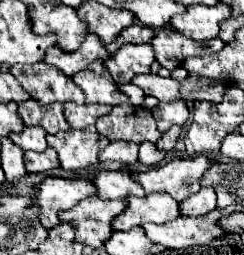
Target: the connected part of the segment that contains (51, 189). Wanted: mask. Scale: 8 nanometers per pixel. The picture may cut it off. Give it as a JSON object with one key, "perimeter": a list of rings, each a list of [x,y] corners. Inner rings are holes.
{"perimeter":[[[47,177],[33,201],[41,207],[39,211],[39,219],[47,229],[57,227],[59,221],[59,213],[71,209],[73,205],[77,205],[81,199],[97,195],[97,187],[87,181],[87,179],[59,179],[59,177]]]}

